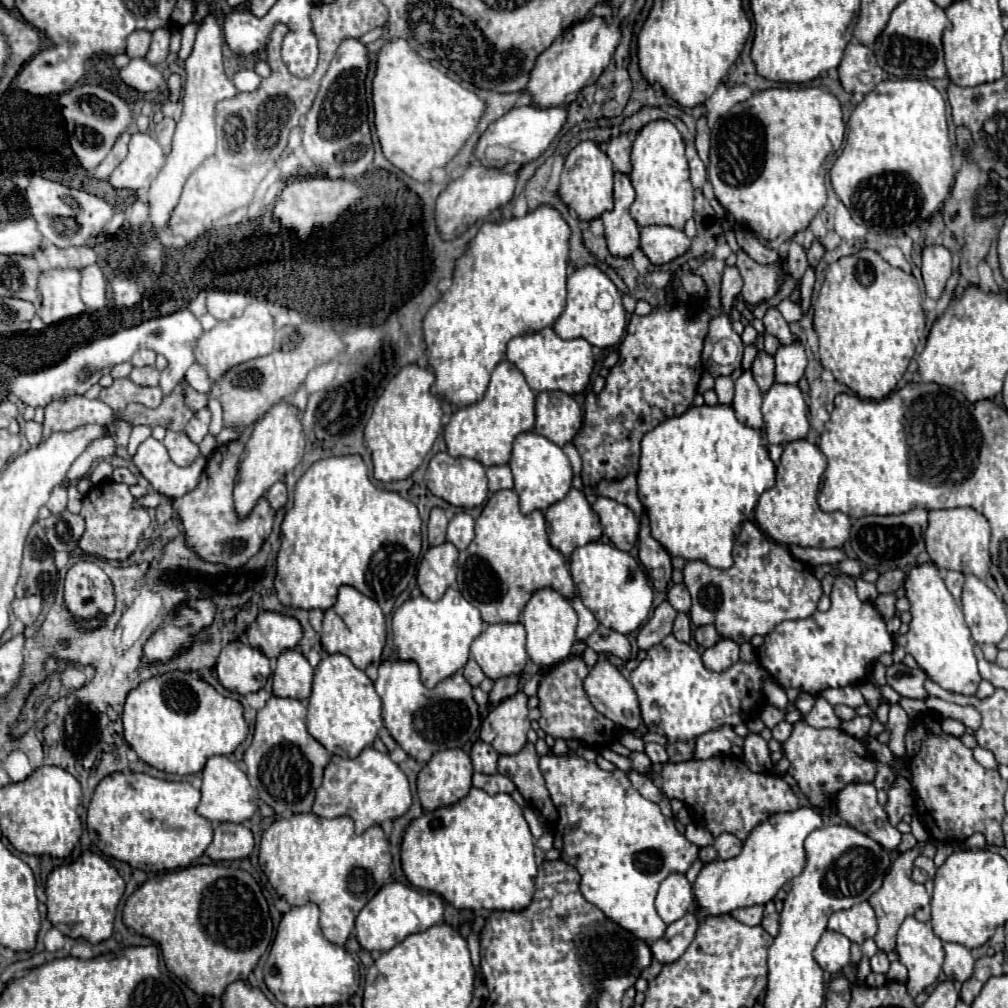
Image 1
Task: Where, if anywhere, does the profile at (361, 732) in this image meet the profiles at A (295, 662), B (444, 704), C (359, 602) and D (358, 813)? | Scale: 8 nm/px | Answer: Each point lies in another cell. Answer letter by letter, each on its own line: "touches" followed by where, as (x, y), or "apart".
A: touches (311, 684)
B: touches (381, 703)
C: touches (348, 657)
D: touches (350, 757)

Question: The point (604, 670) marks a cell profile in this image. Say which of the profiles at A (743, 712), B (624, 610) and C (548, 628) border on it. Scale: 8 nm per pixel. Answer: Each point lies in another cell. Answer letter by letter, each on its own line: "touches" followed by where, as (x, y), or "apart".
A: touches (637, 700)
B: apart
C: apart

